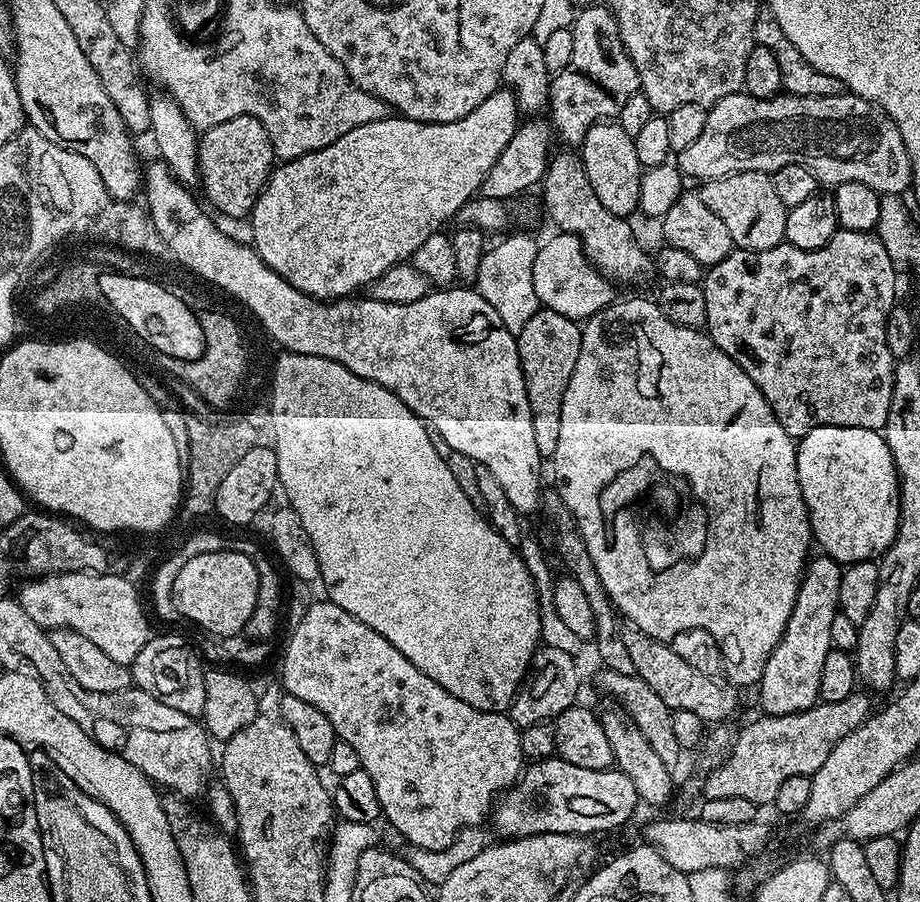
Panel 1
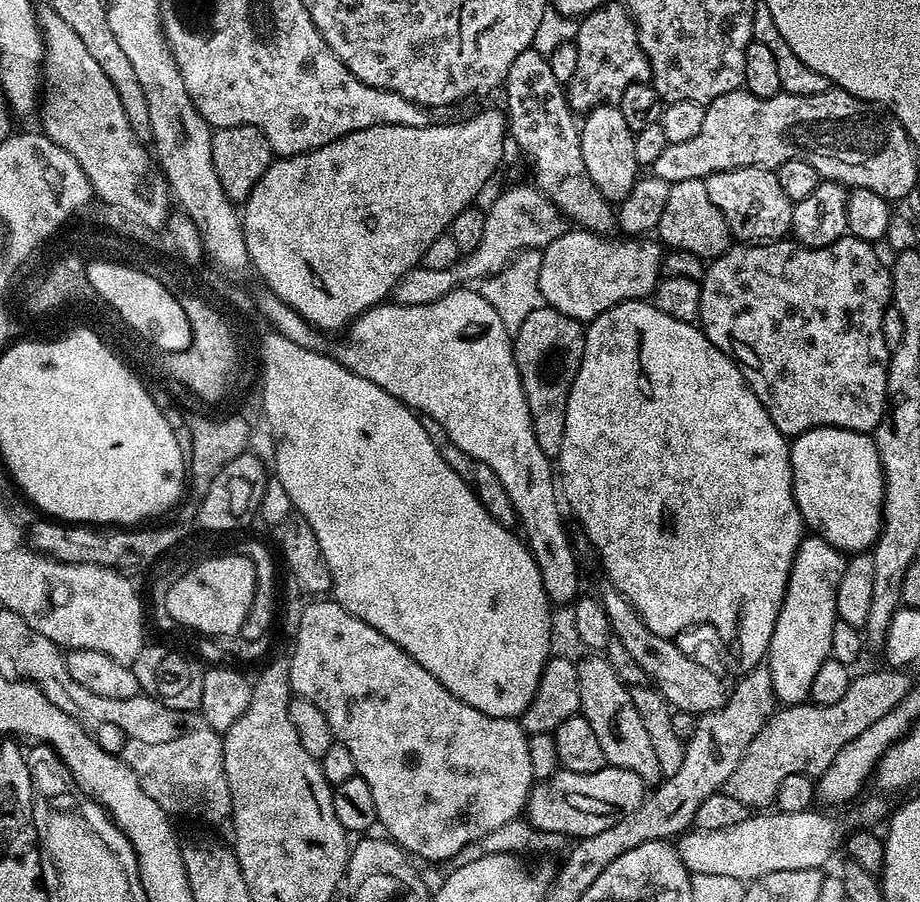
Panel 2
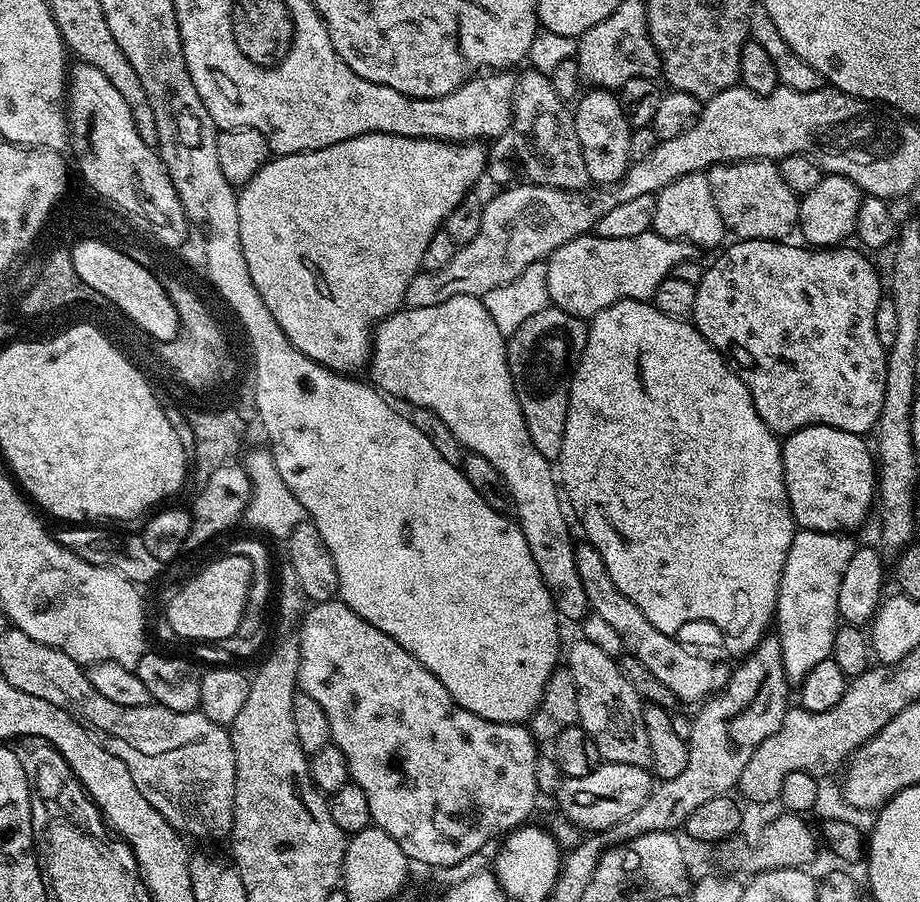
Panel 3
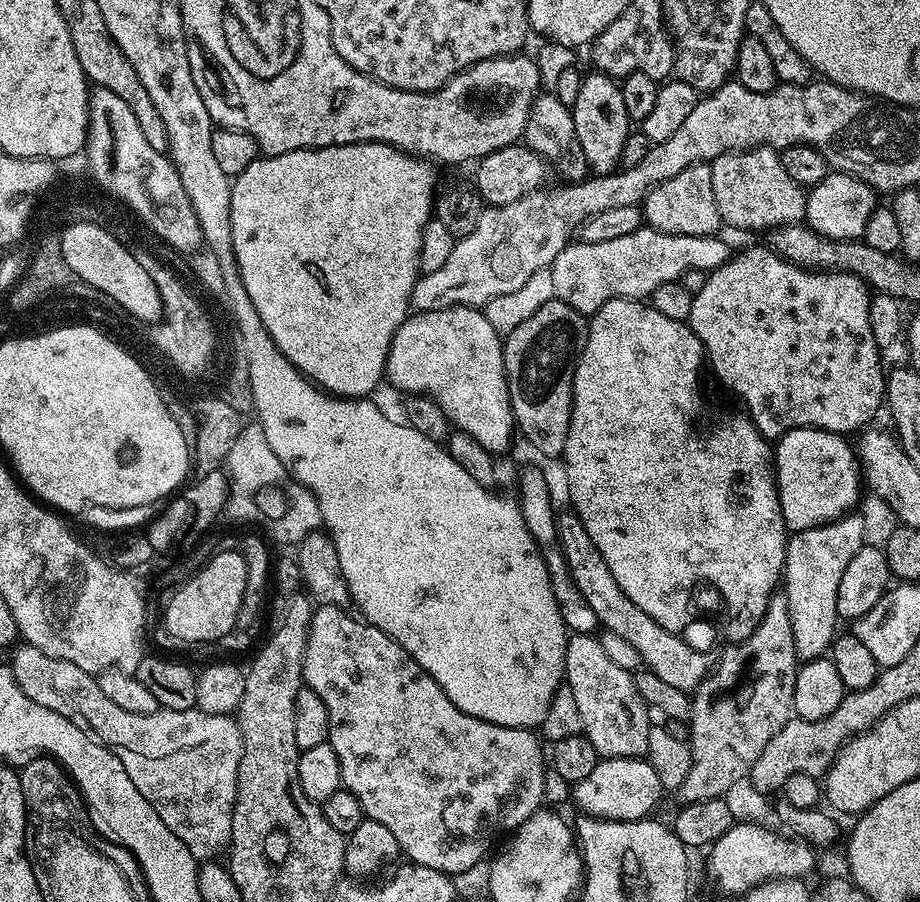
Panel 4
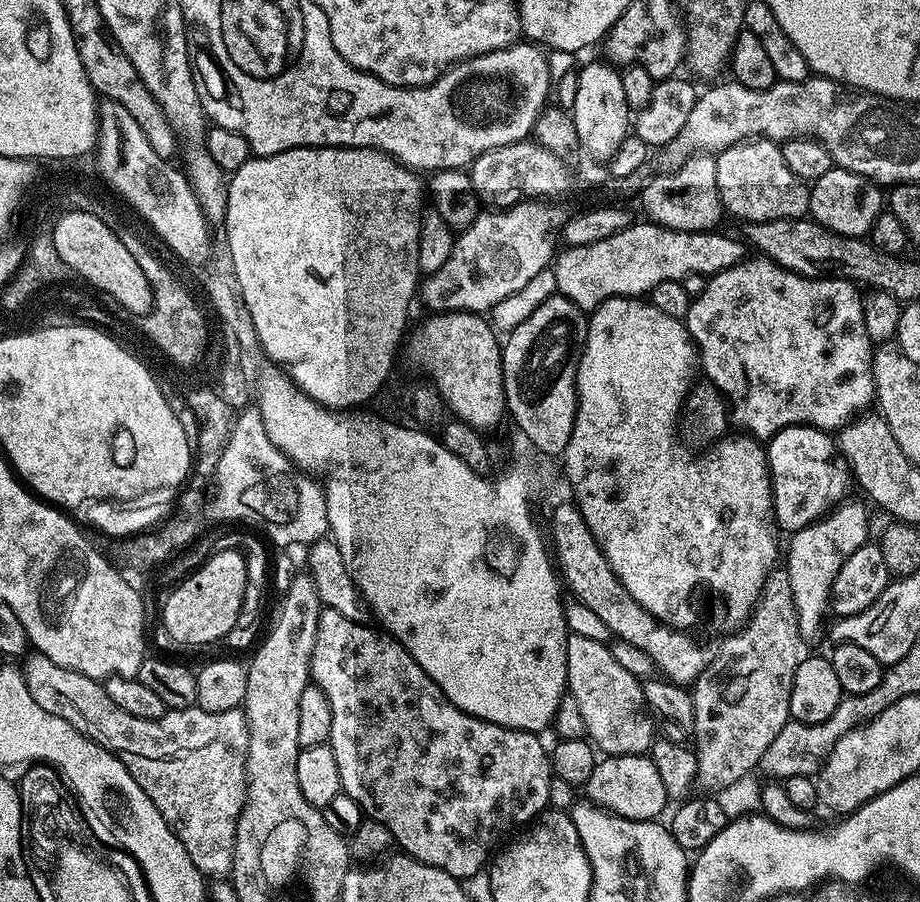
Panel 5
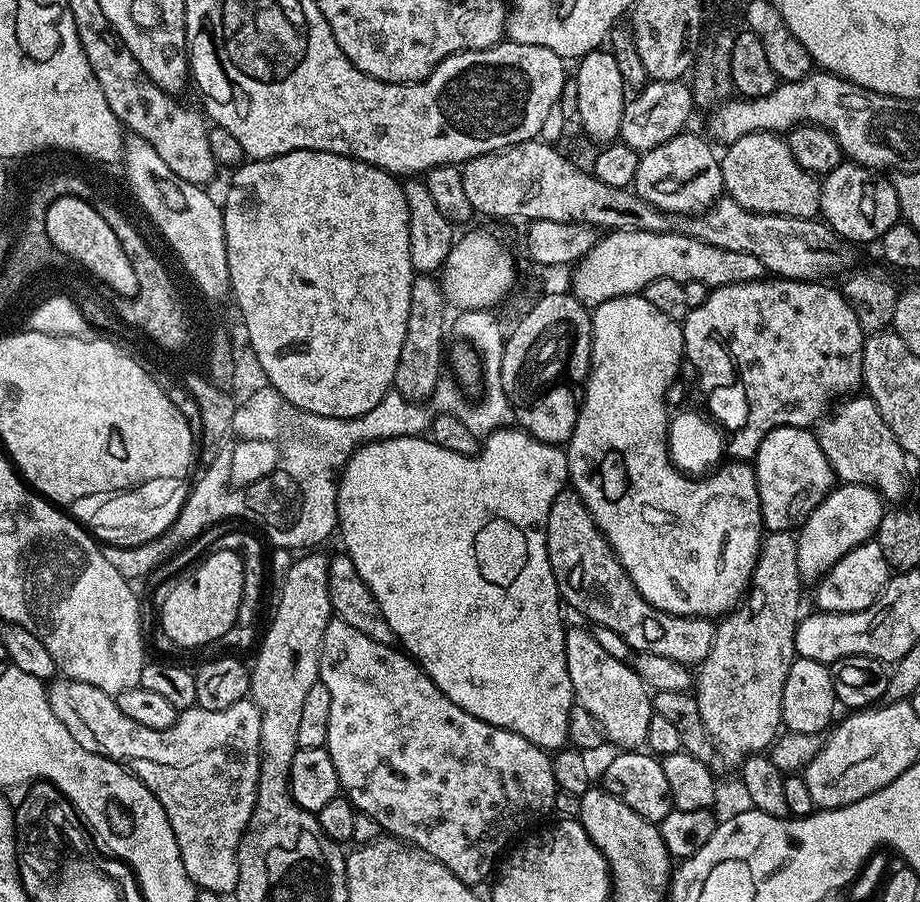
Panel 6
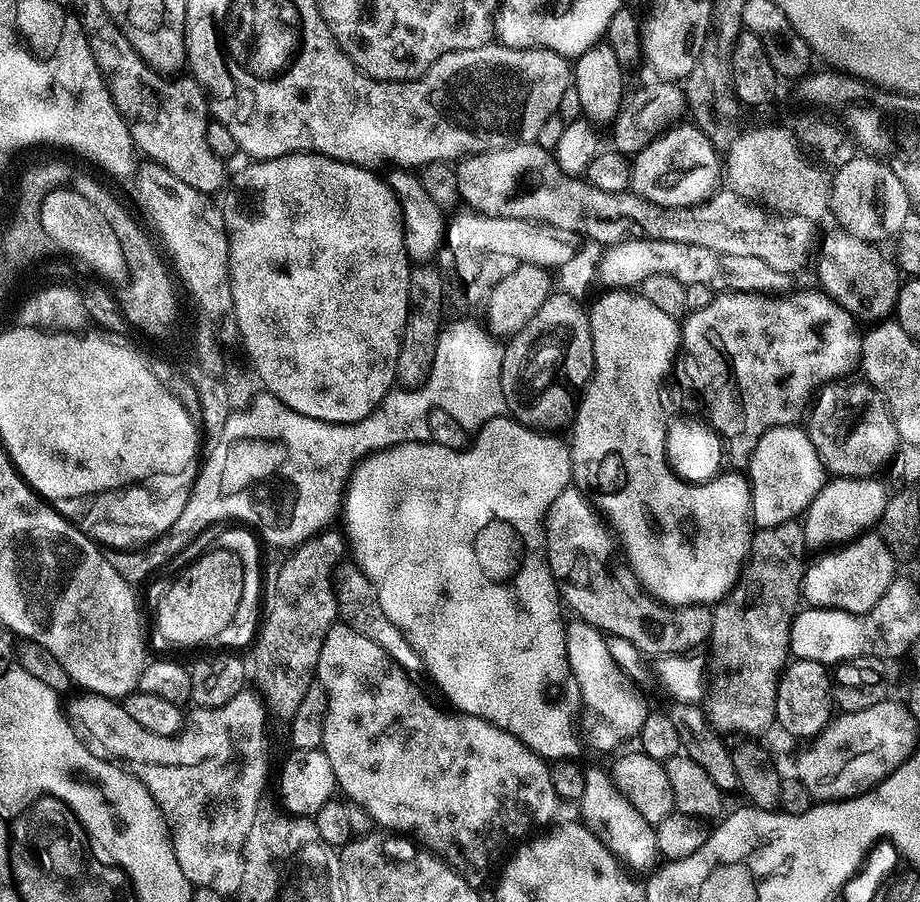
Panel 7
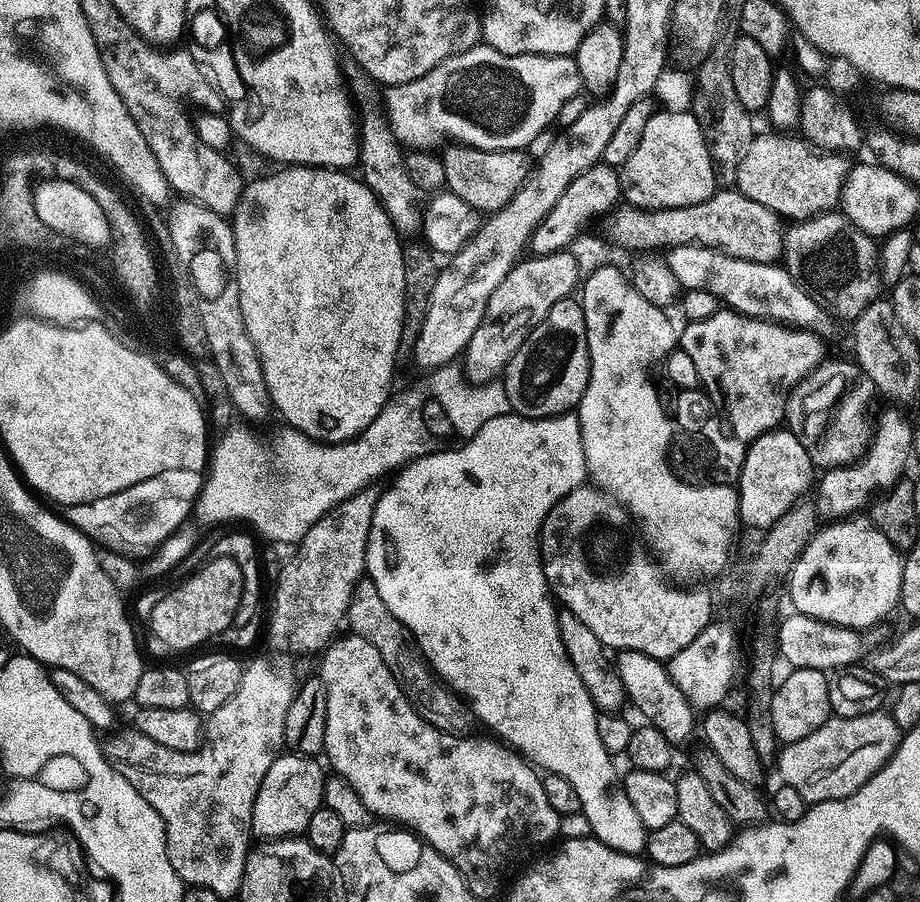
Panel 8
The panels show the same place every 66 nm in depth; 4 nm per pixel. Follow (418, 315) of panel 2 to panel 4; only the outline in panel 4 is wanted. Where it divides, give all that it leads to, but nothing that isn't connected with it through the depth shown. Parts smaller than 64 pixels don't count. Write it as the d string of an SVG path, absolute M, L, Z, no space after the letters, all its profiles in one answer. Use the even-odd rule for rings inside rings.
M447 308L433 312L416 312L398 326L388 347L384 374L387 383L392 383L400 394L428 396L448 416L453 429L478 438L482 446L493 454L501 454L508 448L514 436L512 403L508 393L508 379L504 377L504 345L502 336L491 326L479 308ZM528 468L520 476L520 496L518 495L520 513L524 515L526 530L534 538L537 548L543 550L544 565L548 571L548 577L554 590L554 598L558 602L558 610L562 614L562 622L566 625L569 633L592 634L601 627L601 622L590 610L586 598L578 590L578 586L572 581L572 575L568 569L568 563L564 552L558 544L558 512L552 509L552 492L548 489L548 480L536 468Z

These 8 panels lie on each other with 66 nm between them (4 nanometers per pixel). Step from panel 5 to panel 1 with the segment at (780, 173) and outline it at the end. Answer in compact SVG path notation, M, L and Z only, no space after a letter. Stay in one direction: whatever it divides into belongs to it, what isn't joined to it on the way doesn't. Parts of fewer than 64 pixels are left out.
M743 172L730 174L726 178L705 180L699 185L698 191L707 208L714 210L714 214L722 218L726 230L730 230L730 238L736 248L761 252L785 243L789 208L782 206L769 173Z

